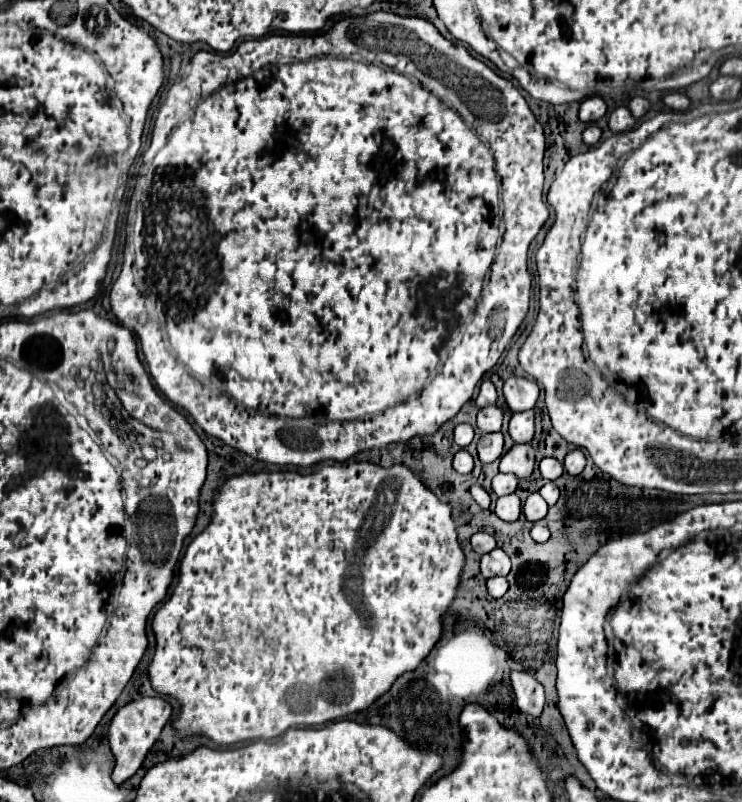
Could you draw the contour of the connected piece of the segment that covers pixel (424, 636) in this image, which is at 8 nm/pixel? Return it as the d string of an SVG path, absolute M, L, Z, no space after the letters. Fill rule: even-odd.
M349 460L347 464L333 462L313 474L261 471L233 476L217 488L211 522L189 542L179 564L179 578L173 594L153 616L151 630L157 646L147 668L149 682L157 694L171 696L179 702L181 712L171 720L179 738L207 736L217 746L271 740L293 726L319 726L341 716L357 714L381 698L399 676L413 672L429 656L431 648L443 636L443 620L461 584L463 566L465 554L457 542L451 506L441 502L405 464L383 468L373 462Z

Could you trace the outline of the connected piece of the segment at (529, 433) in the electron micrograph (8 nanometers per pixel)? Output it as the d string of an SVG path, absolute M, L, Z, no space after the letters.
M525 410L525 412L513 414L513 418L509 422L509 434L511 434L511 438L515 442L519 442L519 444L531 442L533 434L535 434L533 420L535 420L535 412L533 410Z

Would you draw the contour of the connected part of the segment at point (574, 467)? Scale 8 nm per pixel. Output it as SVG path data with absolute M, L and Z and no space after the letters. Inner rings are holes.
M571 450L567 456L565 456L565 462L563 462L565 470L571 474L571 476L577 476L583 472L585 468L585 454L581 450Z

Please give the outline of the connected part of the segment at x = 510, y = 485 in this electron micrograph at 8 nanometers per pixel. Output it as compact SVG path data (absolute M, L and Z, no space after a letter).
M497 474L493 478L493 492L497 496L505 496L505 494L513 494L517 488L517 478L513 474Z

